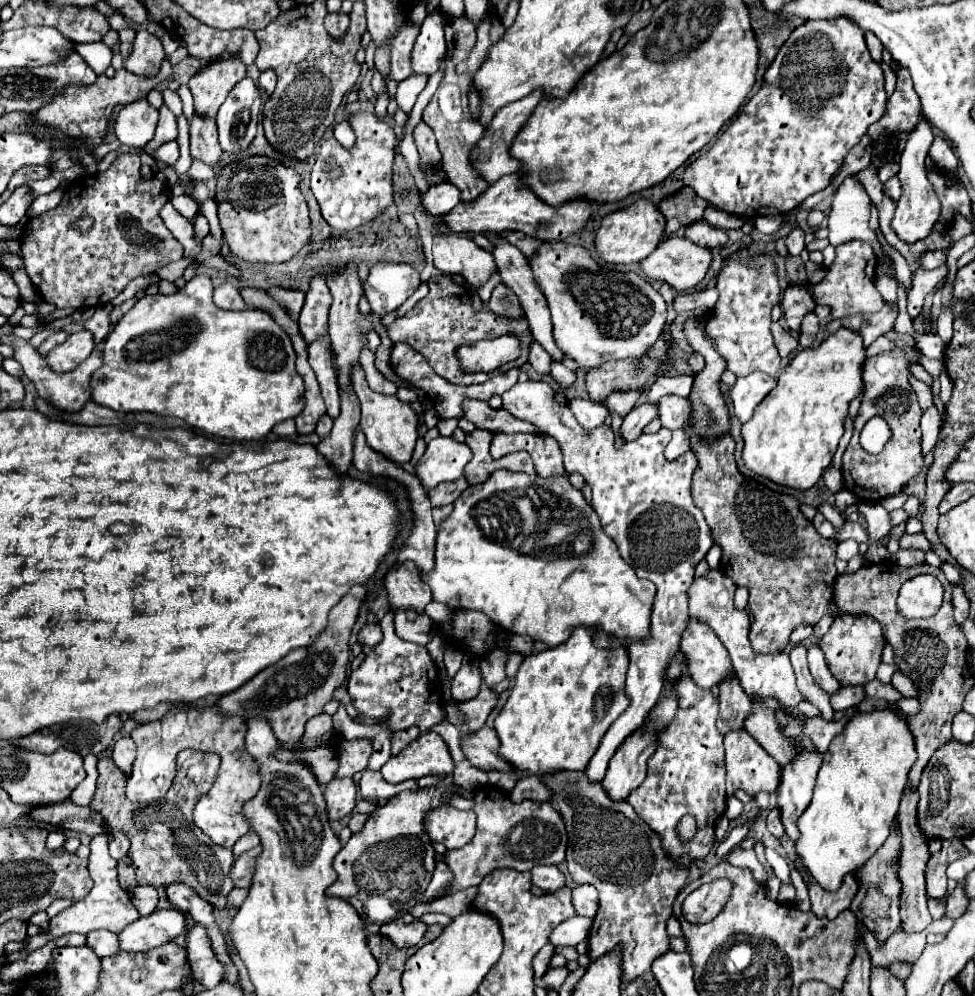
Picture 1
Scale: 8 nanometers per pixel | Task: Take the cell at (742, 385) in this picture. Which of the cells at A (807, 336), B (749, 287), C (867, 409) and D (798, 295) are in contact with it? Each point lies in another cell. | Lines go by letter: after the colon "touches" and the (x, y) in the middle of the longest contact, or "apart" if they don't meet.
A: apart
B: touches (757, 371)
C: apart
D: apart

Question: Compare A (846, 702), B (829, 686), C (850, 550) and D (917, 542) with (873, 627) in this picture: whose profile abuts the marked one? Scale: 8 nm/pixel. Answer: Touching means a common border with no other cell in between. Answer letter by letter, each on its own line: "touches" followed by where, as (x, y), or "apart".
A: touches (852, 685)
B: touches (827, 664)
C: apart
D: apart

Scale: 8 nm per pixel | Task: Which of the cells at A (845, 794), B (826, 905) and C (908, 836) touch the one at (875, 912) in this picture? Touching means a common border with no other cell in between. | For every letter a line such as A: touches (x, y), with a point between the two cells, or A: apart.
A: touches (880, 846)
B: touches (858, 881)
C: touches (898, 871)

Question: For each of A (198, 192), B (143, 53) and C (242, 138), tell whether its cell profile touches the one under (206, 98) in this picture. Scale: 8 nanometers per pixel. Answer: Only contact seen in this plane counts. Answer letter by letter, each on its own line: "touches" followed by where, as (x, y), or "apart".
A: apart
B: apart
C: touches (229, 93)

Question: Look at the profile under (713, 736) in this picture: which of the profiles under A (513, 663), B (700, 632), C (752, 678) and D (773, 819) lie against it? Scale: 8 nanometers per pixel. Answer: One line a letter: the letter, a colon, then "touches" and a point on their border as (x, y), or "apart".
A: apart
B: touches (697, 684)
C: apart
D: apart

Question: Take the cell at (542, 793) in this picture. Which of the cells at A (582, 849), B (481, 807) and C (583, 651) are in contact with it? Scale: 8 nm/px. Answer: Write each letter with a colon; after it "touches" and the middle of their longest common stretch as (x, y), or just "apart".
A: touches (548, 788)
B: touches (526, 800)
C: touches (531, 774)

